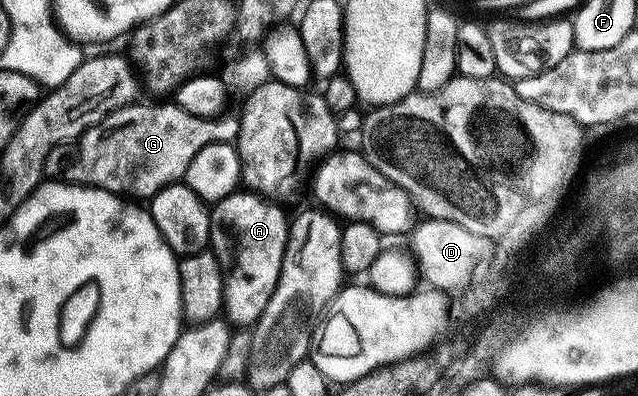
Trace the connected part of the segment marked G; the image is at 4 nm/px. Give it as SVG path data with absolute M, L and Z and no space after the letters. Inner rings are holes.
M176 104L138 105L120 107L84 131L77 139L76 153L64 175L65 181L76 186L94 186L127 200L149 200L164 187L185 179L188 164L192 164L200 148L217 142L234 142L238 136L237 117L201 118L184 112Z

